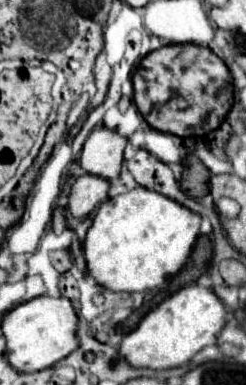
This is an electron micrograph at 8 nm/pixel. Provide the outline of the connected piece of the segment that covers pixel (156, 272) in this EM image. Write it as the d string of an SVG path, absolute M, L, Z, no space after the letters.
M137 186L125 194L117 194L99 206L93 224L83 242L87 270L89 274L105 288L117 292L148 292L147 298L156 292L157 286L163 286L173 274L177 274L187 262L193 244L199 236L201 216L185 208L183 204L143 186Z

